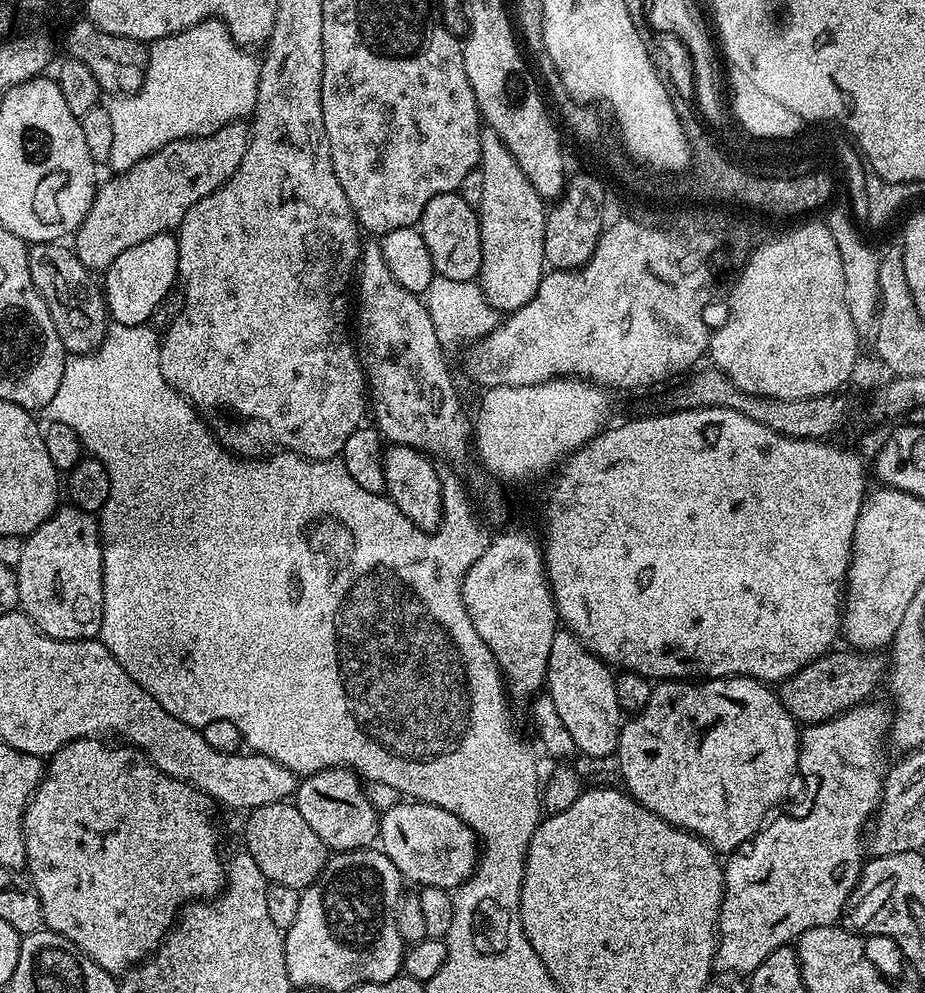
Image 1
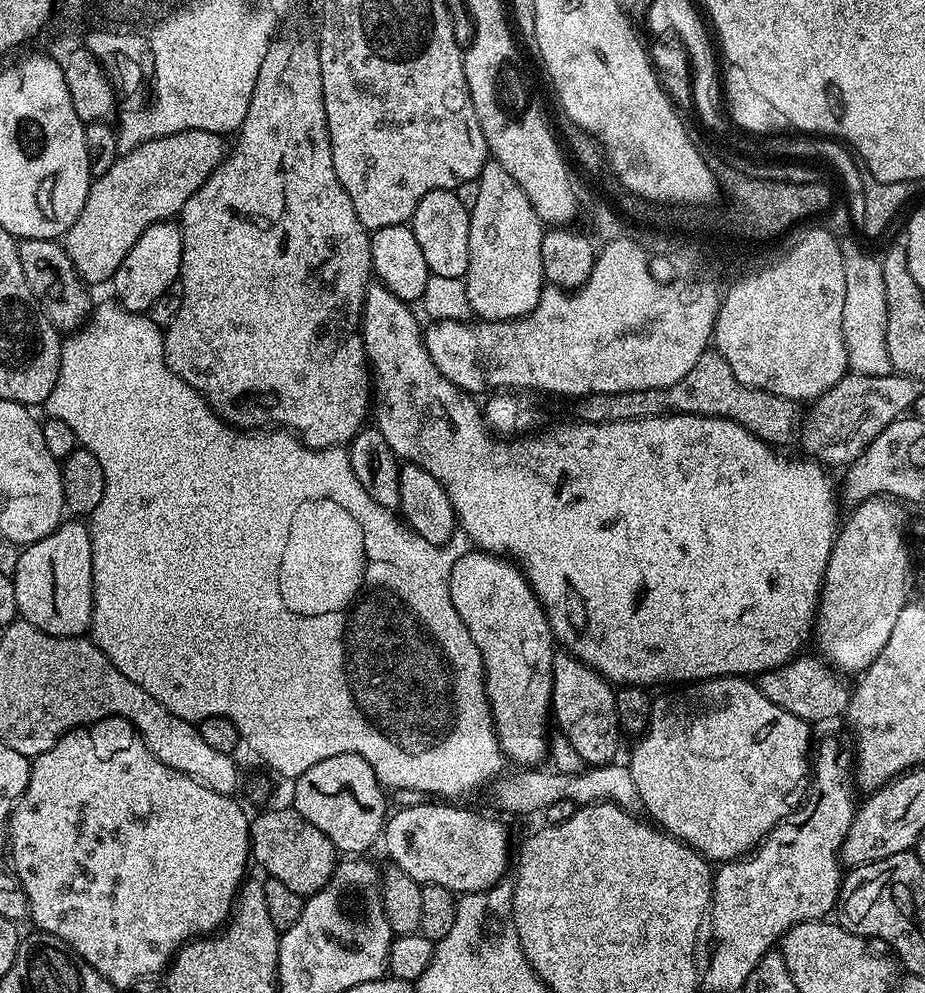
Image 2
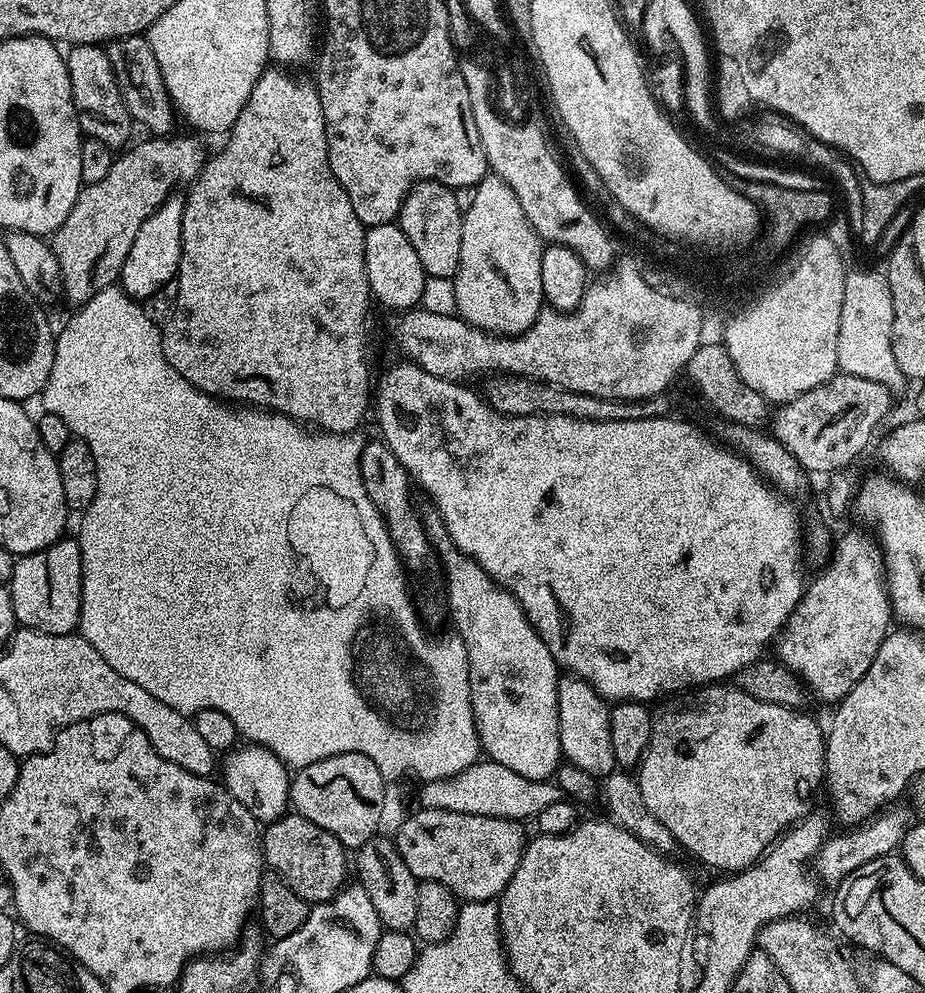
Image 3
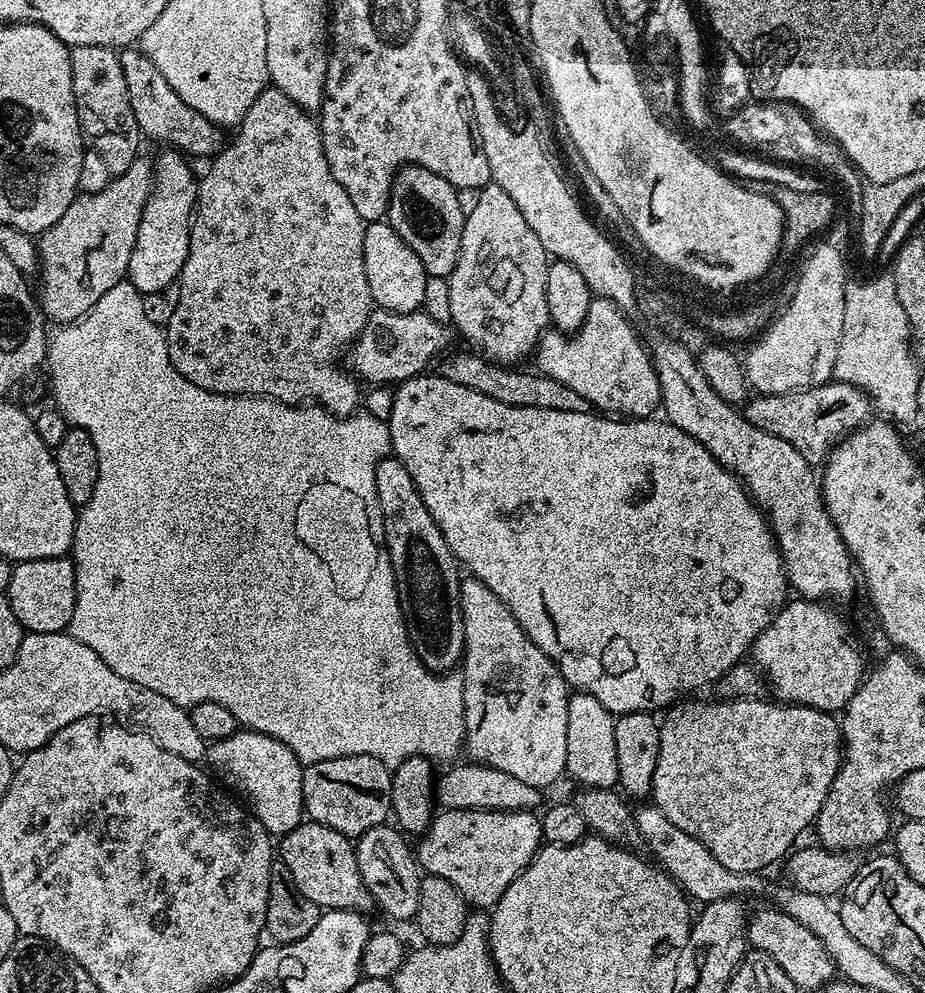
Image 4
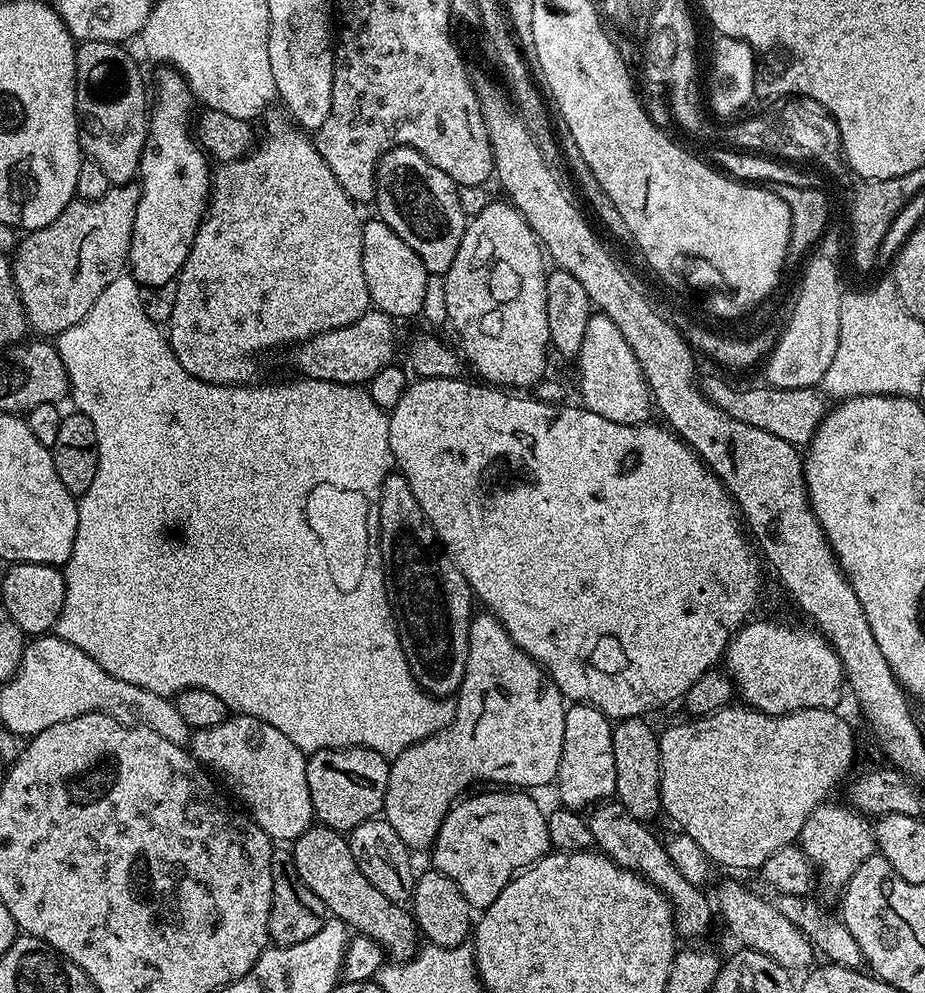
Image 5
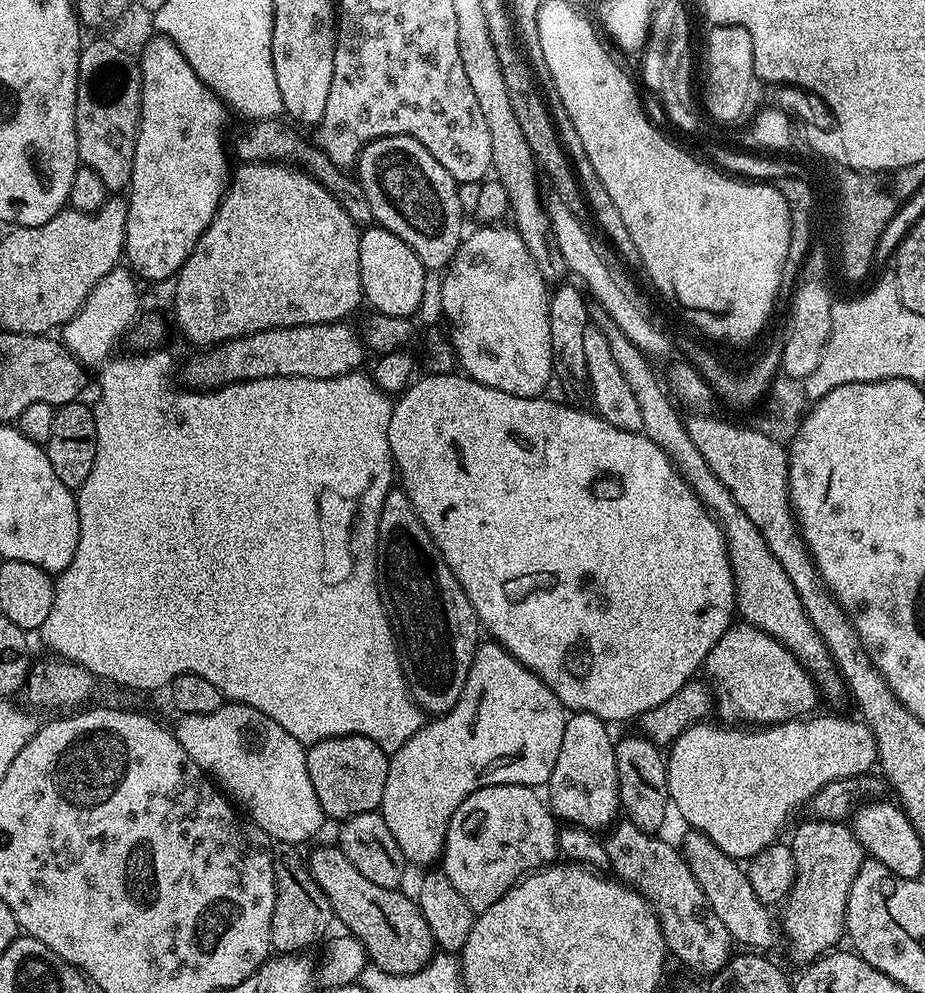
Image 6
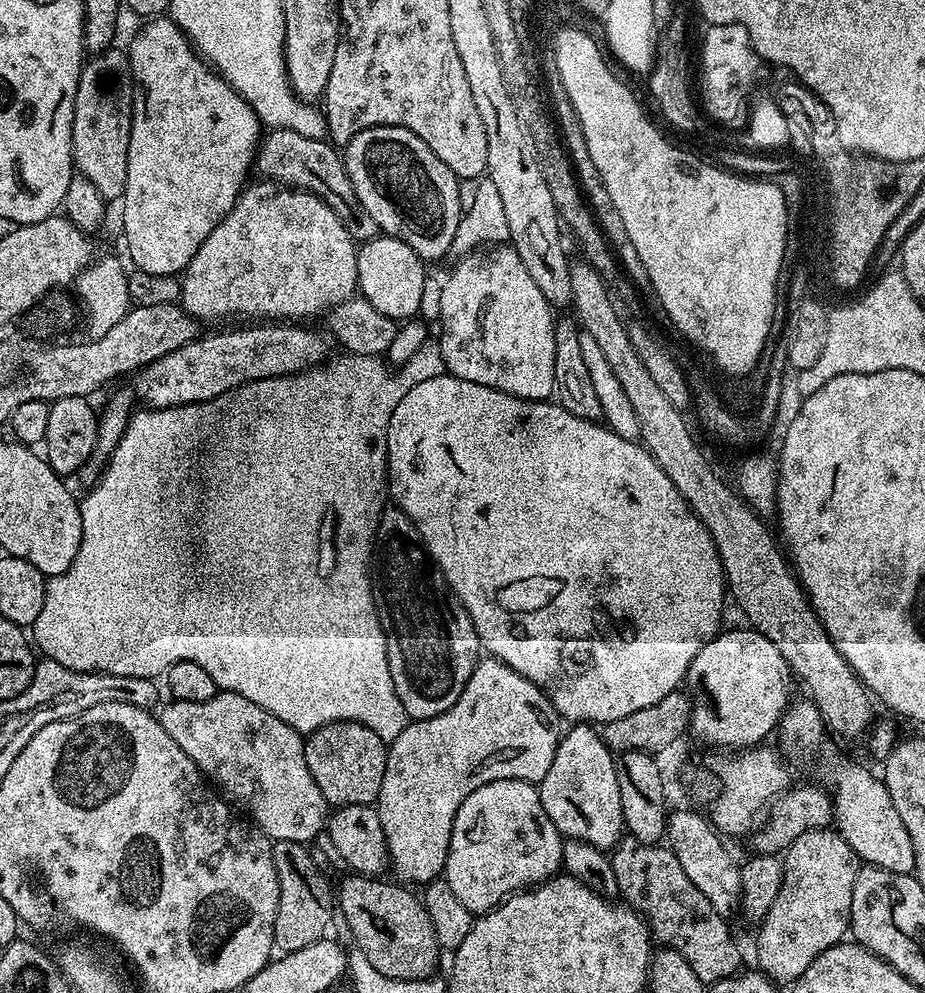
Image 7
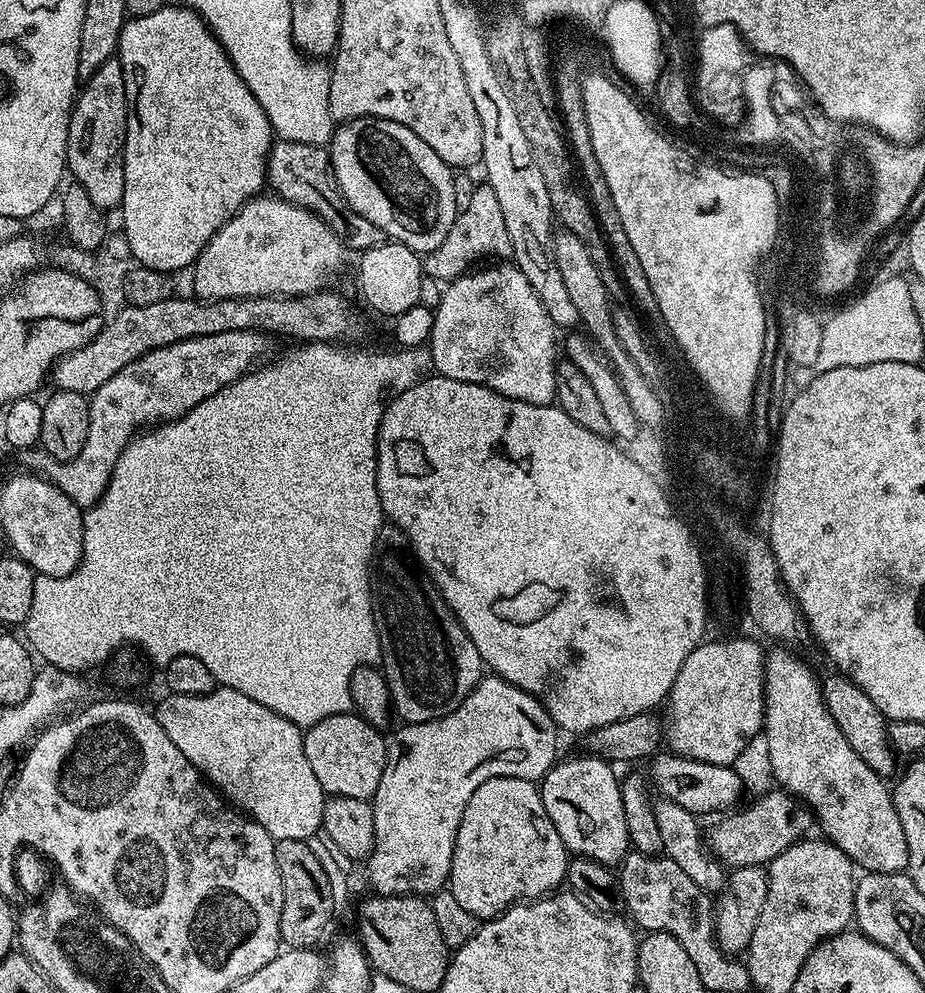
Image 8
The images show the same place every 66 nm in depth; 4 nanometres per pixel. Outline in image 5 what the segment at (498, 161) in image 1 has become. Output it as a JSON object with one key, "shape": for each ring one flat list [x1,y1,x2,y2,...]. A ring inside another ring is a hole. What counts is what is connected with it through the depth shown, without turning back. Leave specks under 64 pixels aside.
{"shape":[[489,202,481,213,467,221,464,237,458,246,458,254,454,254,454,262,450,262,450,270,443,273,444,285,446,286,446,314,448,315,450,328,456,331,456,336,460,339,458,348,463,359,470,365,471,371,473,368,481,376,477,376,481,381,492,386,499,386,504,390,528,390,545,379,547,372,544,371,548,368,548,352,550,353,548,342,550,326,546,326,546,282,548,281,546,267,544,268,544,264,546,265,546,253,540,241,532,233,531,226,524,220,524,215,518,209,512,207,511,203,503,203]]}

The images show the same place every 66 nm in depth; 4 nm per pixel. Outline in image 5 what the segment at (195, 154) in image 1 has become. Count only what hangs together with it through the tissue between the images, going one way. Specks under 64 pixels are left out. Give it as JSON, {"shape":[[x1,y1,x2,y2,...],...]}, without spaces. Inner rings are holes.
{"shape":[[133,182,113,186,97,200,73,198,54,222,31,229,17,243,12,275,33,333,55,338,62,330,70,330,74,322,86,318,98,294,114,278,125,275,139,197,139,183]]}

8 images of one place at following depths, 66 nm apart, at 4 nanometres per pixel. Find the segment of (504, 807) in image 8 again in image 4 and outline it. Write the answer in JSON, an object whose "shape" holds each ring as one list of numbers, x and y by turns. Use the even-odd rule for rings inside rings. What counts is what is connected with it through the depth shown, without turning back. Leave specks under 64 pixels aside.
{"shape":[[450,809,440,810,433,815,428,827,424,829,419,837,420,845,415,845,414,855,418,861,419,867,423,869,429,876,437,876,438,878,446,878,446,882,450,882,450,886,454,886,462,894,462,898,467,900,469,905,476,910,491,910,495,908,498,898,502,898,502,894,506,890,506,886,510,886,510,882,514,882,514,878,525,866,527,866,536,853,542,847,542,837,540,835,540,816,535,811,517,811,506,812,498,809]]}

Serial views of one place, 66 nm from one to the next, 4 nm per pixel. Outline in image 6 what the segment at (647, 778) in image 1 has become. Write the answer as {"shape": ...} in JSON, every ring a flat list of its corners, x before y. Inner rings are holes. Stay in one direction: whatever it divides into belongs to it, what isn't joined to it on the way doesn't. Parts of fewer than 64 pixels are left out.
{"shape":[[812,714,807,718,798,720,787,720,785,724,769,724,767,726,725,726,723,723,701,722,699,724,691,724,680,737,667,749,666,759,668,761,668,798,673,809,680,811,682,819,688,823,689,829,701,832,706,838,710,838,710,842,714,842,714,846,718,846,718,850,722,850,722,854,726,854,730,858,741,862,747,862,752,857,757,856,762,850,766,850,766,846,777,843,781,839,780,831,788,824,788,815,795,808,807,805,816,795,821,792,827,784,835,780,845,780,851,776,868,774,877,767,878,757,876,754,876,738,870,726,865,724,863,719,847,720,844,716,820,716,821,714]]}

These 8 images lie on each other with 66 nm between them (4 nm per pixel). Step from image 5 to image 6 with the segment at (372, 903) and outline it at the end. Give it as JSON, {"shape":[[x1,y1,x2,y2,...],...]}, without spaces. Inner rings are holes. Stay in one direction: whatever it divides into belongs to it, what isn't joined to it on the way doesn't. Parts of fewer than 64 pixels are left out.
{"shape":[[339,846,316,848,306,856,308,869,318,882,322,894,332,907,332,915,345,924,347,931,361,943,367,952,371,967,381,968,390,974,414,974,422,970,437,955,434,934,422,918,422,910,411,895,397,888,383,888,370,879,350,862]]}

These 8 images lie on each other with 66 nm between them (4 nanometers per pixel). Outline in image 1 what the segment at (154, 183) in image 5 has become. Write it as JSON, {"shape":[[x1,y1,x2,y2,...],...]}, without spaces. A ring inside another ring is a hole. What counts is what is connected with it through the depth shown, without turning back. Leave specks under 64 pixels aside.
{"shape":[[159,232,154,238,146,238,146,242,138,242,138,246,130,246,130,250,122,250,102,276,109,317,122,326,148,324,162,298,166,298,171,288,177,287,179,274,178,242,172,232]]}

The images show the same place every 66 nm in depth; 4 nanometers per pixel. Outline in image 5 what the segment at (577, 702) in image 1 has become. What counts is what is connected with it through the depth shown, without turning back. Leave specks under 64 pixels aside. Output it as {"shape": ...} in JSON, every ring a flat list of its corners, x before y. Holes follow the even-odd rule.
{"shape":[[573,703,562,712,562,762,554,781,565,808,588,810,607,801,616,790,614,774,613,721,589,704]]}

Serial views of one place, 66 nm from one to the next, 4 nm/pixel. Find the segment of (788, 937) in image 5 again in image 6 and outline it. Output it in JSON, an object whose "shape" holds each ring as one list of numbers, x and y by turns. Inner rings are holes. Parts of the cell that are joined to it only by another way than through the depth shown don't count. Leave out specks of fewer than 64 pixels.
{"shape":[[685,831,682,851,684,861,690,866,698,886,702,886,702,894,706,894,706,902,718,914,718,918,730,930,733,941,737,945,745,944,748,950,768,950,778,940,778,924,772,921,769,905,763,904,750,886,750,878,742,867,741,861,730,858,710,842,701,832]]}

